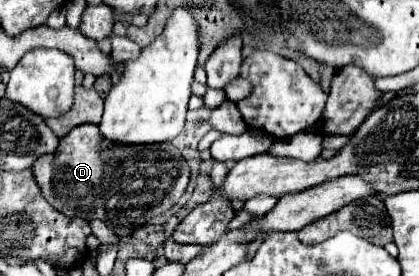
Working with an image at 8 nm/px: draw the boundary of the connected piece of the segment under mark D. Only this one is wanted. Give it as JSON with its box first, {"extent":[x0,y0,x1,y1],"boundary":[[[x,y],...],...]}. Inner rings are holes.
{"extent":[33,124,189,238],"boundary":[[[97,124],[73,128],[61,138],[55,152],[35,160],[33,174],[53,208],[83,220],[105,220],[119,238],[173,208],[189,182],[189,166],[173,144],[109,142],[103,140]]]}

